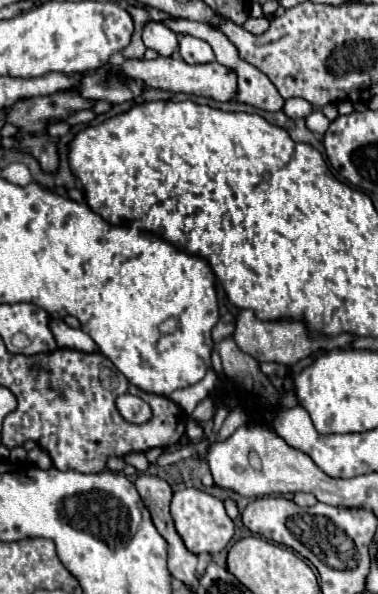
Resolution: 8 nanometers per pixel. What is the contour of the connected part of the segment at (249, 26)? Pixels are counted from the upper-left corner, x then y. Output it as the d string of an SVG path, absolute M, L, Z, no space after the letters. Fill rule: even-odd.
M248 17L246 23L244 23L244 29L250 31L250 33L254 33L254 35L260 35L260 33L264 33L268 29L268 25L270 25L270 21L264 19L264 17L260 17L260 19Z

